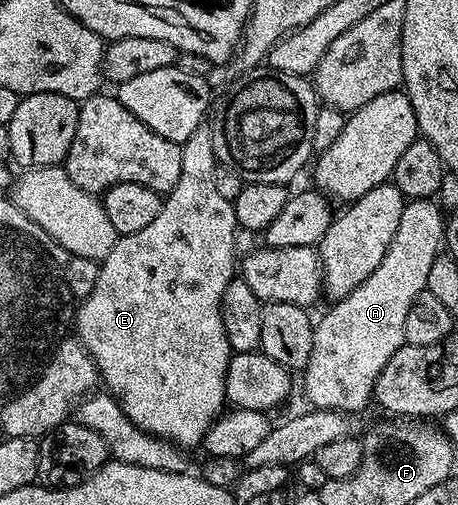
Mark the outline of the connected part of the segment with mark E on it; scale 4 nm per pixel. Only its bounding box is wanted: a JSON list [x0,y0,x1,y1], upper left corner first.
[73,122,237,450]

